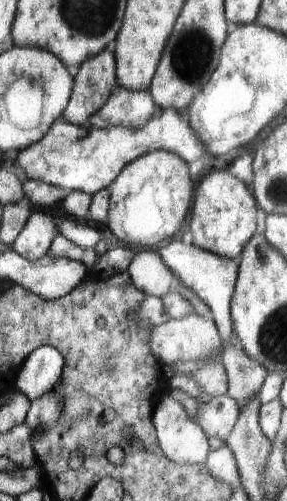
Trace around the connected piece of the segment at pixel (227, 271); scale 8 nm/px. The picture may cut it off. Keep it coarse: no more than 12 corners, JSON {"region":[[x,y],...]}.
{"region":[[179,237],[159,249],[231,345],[238,260]]}

